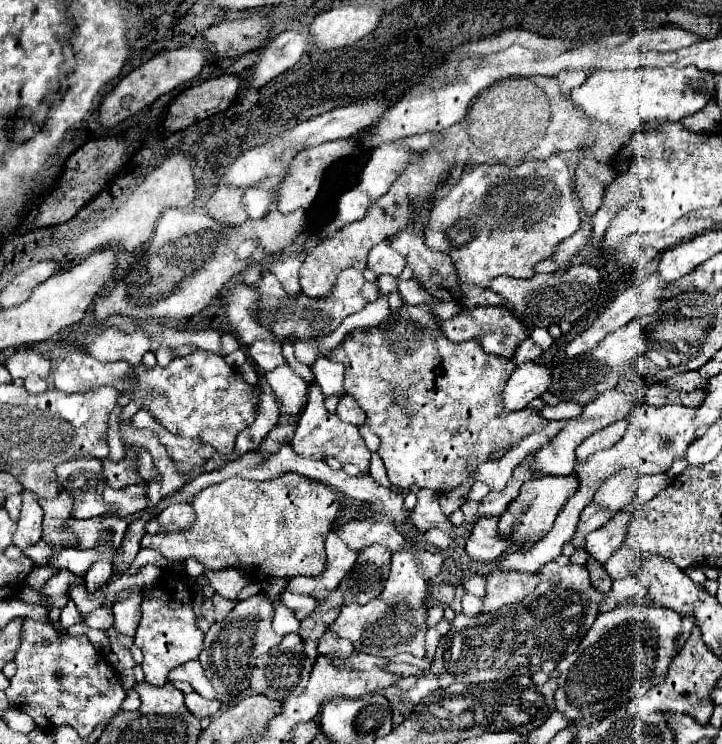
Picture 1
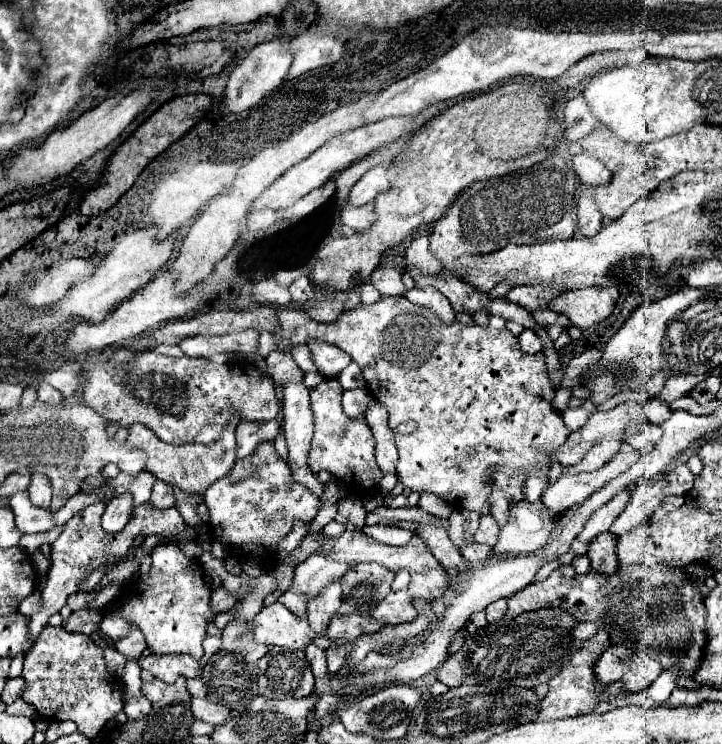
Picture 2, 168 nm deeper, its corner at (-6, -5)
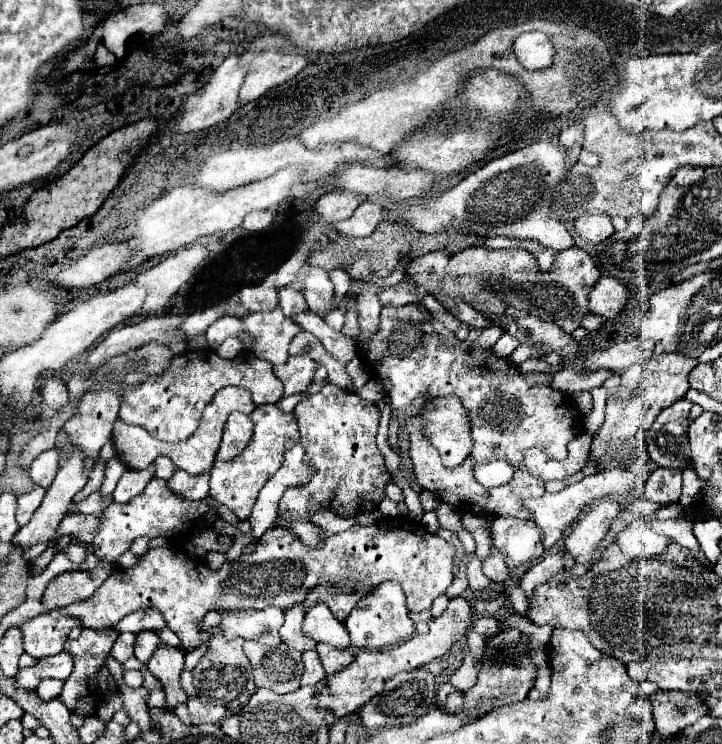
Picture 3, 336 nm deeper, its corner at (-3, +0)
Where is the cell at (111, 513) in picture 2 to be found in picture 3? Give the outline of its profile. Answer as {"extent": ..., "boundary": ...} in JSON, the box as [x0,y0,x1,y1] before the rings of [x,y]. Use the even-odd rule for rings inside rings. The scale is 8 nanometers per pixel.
{"extent":[113,465,155,503],"boundary":[[[149,465],[149,467],[143,469],[143,471],[127,469],[127,471],[121,475],[121,479],[119,479],[119,483],[117,483],[115,491],[113,491],[113,499],[115,499],[117,503],[127,503],[129,499],[133,499],[133,497],[137,497],[139,493],[143,493],[145,485],[147,485],[153,477],[155,477],[155,465]]]}

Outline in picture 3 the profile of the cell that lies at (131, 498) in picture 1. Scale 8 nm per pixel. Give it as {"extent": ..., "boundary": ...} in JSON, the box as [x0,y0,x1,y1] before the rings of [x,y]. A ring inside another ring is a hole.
{"extent":[167,471,209,501],"boundary":[[[177,471],[169,481],[167,485],[181,497],[185,499],[193,499],[193,501],[199,501],[203,497],[209,495],[209,473],[205,473],[203,477],[195,477],[195,475],[189,475],[189,473],[183,473],[183,471]]]}

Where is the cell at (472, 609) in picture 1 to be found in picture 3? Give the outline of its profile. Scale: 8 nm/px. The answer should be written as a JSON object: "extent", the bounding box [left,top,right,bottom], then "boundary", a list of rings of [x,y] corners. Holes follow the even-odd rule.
{"extent":[473,617,501,639],"boundary":[[[481,617],[481,619],[475,619],[473,629],[475,629],[481,637],[485,637],[485,639],[489,639],[489,637],[493,637],[493,635],[497,635],[497,633],[501,631],[495,617]]]}

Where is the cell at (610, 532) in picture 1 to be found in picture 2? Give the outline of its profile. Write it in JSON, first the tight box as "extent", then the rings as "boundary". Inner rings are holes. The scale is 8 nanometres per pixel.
{"extent":[608,464,696,538],"boundary":[[[680,464],[656,480],[642,482],[632,494],[626,510],[614,520],[608,532],[618,538],[630,530],[636,530],[644,522],[644,518],[648,518],[656,508],[662,506],[668,496],[686,496],[692,490],[694,478],[696,476],[690,472],[688,464]]]}

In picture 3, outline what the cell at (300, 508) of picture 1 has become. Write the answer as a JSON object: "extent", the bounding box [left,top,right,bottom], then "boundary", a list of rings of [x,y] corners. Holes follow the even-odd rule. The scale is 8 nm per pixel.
{"extent":[209,405,300,521],"boundary":[[[261,405],[249,417],[255,423],[255,433],[251,443],[235,461],[229,461],[229,463],[215,461],[211,469],[211,479],[209,479],[209,497],[223,503],[231,511],[235,511],[235,515],[241,521],[249,517],[255,505],[257,493],[261,491],[265,481],[281,467],[283,453],[293,445],[293,441],[300,441],[295,413],[285,413],[277,405]]]}

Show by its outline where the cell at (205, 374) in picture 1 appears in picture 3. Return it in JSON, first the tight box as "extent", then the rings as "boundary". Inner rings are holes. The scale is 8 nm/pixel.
{"extent":[119,349,283,441],"boundary":[[[195,349],[195,353],[185,351],[175,357],[171,361],[171,367],[163,375],[149,377],[137,389],[125,391],[119,417],[123,417],[125,423],[145,427],[155,439],[185,441],[199,427],[203,407],[221,387],[227,385],[239,385],[249,389],[255,405],[277,403],[283,397],[283,383],[275,377],[273,365],[269,361],[257,359],[251,351],[241,351],[233,359],[221,359],[211,349]]]}

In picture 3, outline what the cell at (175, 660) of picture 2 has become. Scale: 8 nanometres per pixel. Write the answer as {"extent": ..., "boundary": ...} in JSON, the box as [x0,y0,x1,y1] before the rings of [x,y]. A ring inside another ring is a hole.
{"extent":[135,631,159,663],"boundary":[[[139,631],[137,633],[137,639],[135,639],[135,657],[141,661],[141,663],[147,663],[149,657],[153,655],[153,651],[157,649],[159,645],[159,637],[155,631]]]}

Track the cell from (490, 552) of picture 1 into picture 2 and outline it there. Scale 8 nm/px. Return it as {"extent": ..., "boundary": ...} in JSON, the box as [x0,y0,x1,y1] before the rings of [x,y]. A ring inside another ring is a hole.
{"extent":[492,502,556,556],"boundary":[[[518,502],[508,512],[510,520],[500,528],[498,542],[492,546],[496,556],[508,554],[530,554],[542,548],[554,526],[556,520],[542,502]]]}

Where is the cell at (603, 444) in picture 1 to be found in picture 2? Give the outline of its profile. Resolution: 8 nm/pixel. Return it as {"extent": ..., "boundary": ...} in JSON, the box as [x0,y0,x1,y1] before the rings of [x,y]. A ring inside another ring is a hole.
{"extent":[566,438,620,472],"boundary":[[[612,438],[612,440],[602,440],[602,442],[598,442],[598,444],[594,444],[590,450],[588,450],[588,454],[582,458],[582,462],[580,464],[576,464],[576,466],[572,466],[572,468],[566,468],[568,472],[572,470],[572,472],[592,472],[592,470],[596,470],[596,468],[602,468],[608,460],[610,460],[610,456],[614,456],[618,450],[620,450],[620,440],[616,440],[616,438]]]}

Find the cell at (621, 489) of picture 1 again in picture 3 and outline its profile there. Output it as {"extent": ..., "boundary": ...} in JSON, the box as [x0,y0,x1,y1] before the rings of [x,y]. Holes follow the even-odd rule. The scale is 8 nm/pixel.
{"extent":[565,499,621,563],"boundary":[[[601,499],[589,513],[575,523],[569,537],[565,539],[565,549],[575,557],[577,563],[591,563],[595,549],[605,539],[611,521],[621,511],[615,499]]]}

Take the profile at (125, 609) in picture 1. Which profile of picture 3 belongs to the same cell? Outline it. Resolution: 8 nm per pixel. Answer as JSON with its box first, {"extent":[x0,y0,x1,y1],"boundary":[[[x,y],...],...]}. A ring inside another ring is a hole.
{"extent":[111,633,135,663],"boundary":[[[121,633],[111,649],[113,659],[117,659],[119,663],[125,663],[127,659],[131,659],[133,657],[133,643],[135,643],[135,633]]]}

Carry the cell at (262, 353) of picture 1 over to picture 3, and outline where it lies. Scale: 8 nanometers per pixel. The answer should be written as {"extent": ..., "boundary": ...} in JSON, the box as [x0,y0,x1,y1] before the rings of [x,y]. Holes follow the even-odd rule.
{"extent":[275,357,319,395],"boundary":[[[289,357],[287,365],[275,367],[277,377],[285,385],[285,395],[305,393],[313,383],[313,373],[319,365],[309,357]]]}

